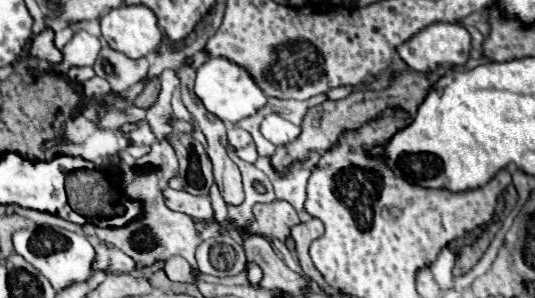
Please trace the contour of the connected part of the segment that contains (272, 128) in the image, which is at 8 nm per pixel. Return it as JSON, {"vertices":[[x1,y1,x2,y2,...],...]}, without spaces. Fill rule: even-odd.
{"vertices":[[268,114,262,124,260,124,260,132,264,134,264,138,268,138,272,144,286,144,294,138,298,138,300,126,294,126,292,122,284,120,278,114]]}

